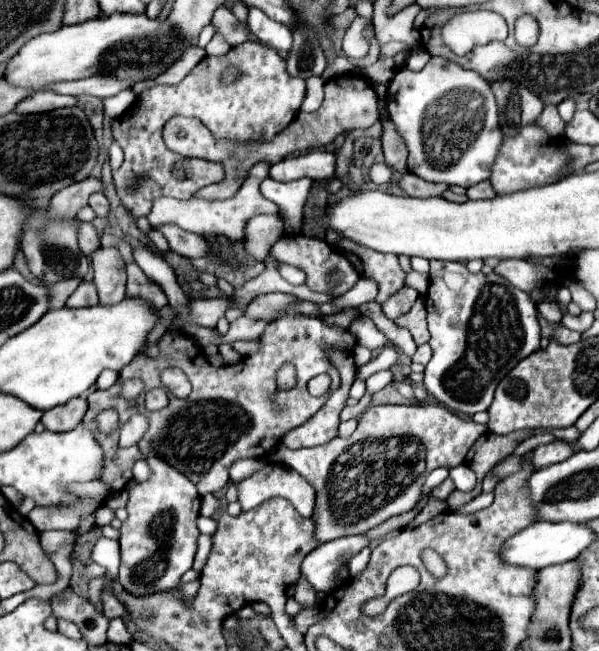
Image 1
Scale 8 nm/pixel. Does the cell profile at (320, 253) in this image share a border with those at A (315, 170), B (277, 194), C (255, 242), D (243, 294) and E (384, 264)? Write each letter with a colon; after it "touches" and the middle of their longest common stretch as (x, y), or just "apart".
A: apart
B: touches (292, 235)
C: touches (276, 241)
D: touches (274, 256)
E: touches (352, 265)

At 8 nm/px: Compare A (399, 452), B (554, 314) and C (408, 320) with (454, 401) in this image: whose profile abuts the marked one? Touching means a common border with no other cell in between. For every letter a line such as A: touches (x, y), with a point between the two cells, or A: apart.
A: touches (454, 411)
B: touches (536, 309)
C: touches (427, 326)

